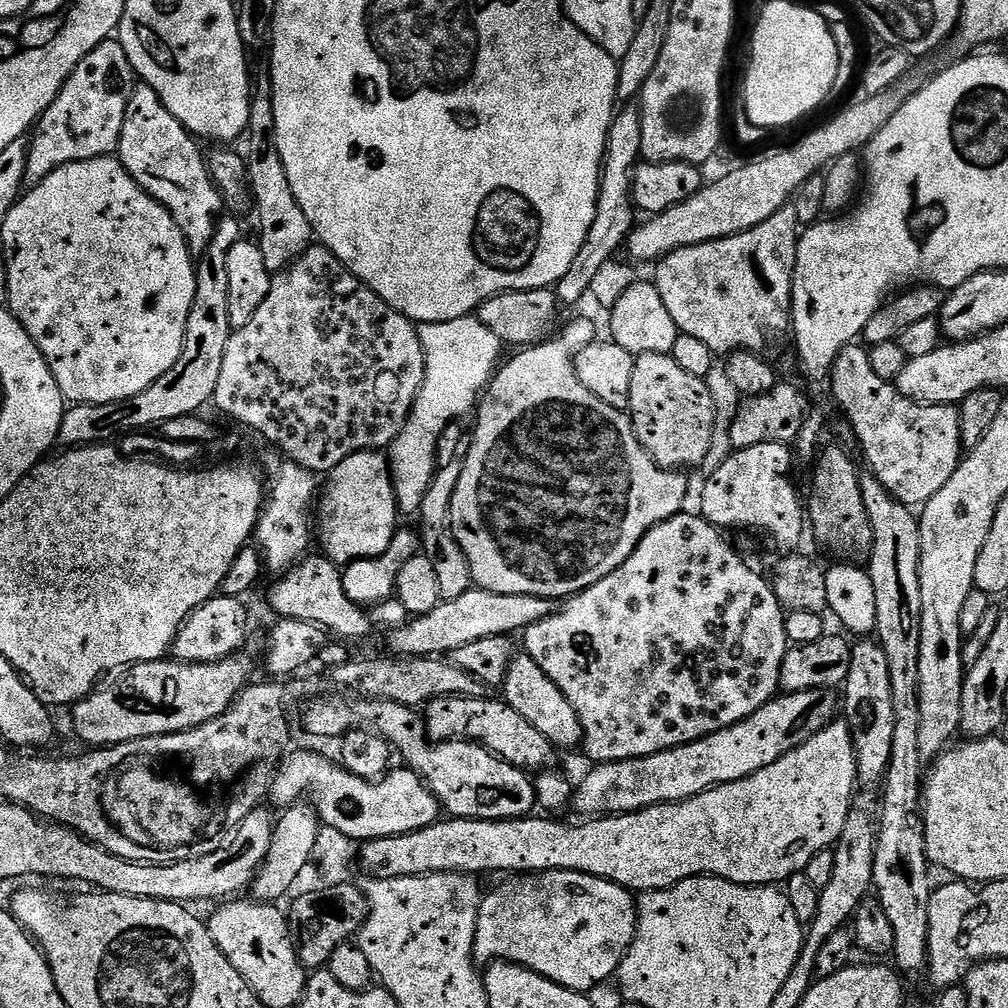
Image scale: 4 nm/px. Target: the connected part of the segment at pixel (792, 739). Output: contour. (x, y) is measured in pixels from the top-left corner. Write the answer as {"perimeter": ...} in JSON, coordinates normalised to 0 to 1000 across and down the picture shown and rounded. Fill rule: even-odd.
{"perimeter":[[[823,683],[774,688],[760,696],[756,704],[748,704],[744,712],[736,712],[736,716],[728,716],[728,720],[720,720],[720,724],[712,724],[700,732],[653,748],[592,757],[588,761],[591,763],[570,783],[569,802],[580,806],[578,809],[583,812],[636,806],[650,798],[684,794],[713,778],[744,772],[744,768],[768,760],[772,752],[808,732],[808,728],[830,713],[834,698],[834,691]]]}

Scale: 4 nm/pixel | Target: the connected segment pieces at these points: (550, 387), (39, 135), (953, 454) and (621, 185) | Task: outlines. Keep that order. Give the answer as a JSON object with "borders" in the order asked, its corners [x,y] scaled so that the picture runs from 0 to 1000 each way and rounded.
{"borders":[[[[571,317],[568,321],[561,323],[556,337],[544,335],[535,341],[513,348],[516,350],[489,372],[475,398],[471,413],[473,412],[472,421],[476,426],[471,427],[468,444],[464,451],[459,453],[457,473],[448,496],[449,532],[465,556],[465,563],[473,583],[481,583],[490,589],[530,589],[545,593],[557,593],[556,591],[566,593],[572,587],[579,587],[585,581],[589,581],[589,577],[601,573],[601,569],[605,569],[613,562],[617,562],[617,558],[621,558],[621,554],[629,550],[633,538],[637,538],[637,534],[646,524],[653,522],[659,516],[664,516],[667,512],[674,512],[680,503],[683,476],[679,472],[682,471],[675,466],[654,464],[633,438],[626,416],[616,406],[597,399],[597,395],[589,395],[589,391],[585,391],[585,387],[581,387],[581,383],[573,379],[569,350],[576,343],[587,340],[592,333],[593,329],[585,318]]],[[[118,39],[102,40],[92,52],[85,54],[54,101],[36,120],[28,149],[25,180],[34,184],[69,161],[112,154],[119,145],[125,105],[136,79],[129,65],[129,58]]],[[[849,339],[829,352],[824,381],[825,393],[841,412],[839,420],[845,424],[849,440],[865,463],[864,471],[879,482],[886,494],[902,502],[916,502],[942,478],[942,470],[946,470],[954,455],[952,411],[947,404],[908,401],[890,387],[886,378],[867,371],[861,345]]],[[[629,105],[618,106],[608,116],[606,128],[603,131],[599,160],[596,163],[594,196],[591,201],[589,222],[585,224],[585,230],[572,255],[569,256],[568,263],[562,268],[562,272],[550,286],[553,299],[557,303],[571,302],[586,289],[587,280],[596,268],[596,264],[610,255],[608,253],[611,248],[620,243],[630,225],[629,212],[631,213],[631,210],[627,197],[627,173],[636,158],[636,143],[635,110]]]]}

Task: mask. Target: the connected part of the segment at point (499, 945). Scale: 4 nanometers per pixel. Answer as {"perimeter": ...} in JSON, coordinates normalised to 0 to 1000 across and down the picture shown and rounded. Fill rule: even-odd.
{"perimeter":[[[529,865],[501,873],[504,874],[497,881],[477,892],[470,927],[473,953],[503,952],[505,956],[518,956],[551,976],[580,986],[614,965],[615,956],[631,929],[633,893],[628,886],[616,877],[580,865]]]}

